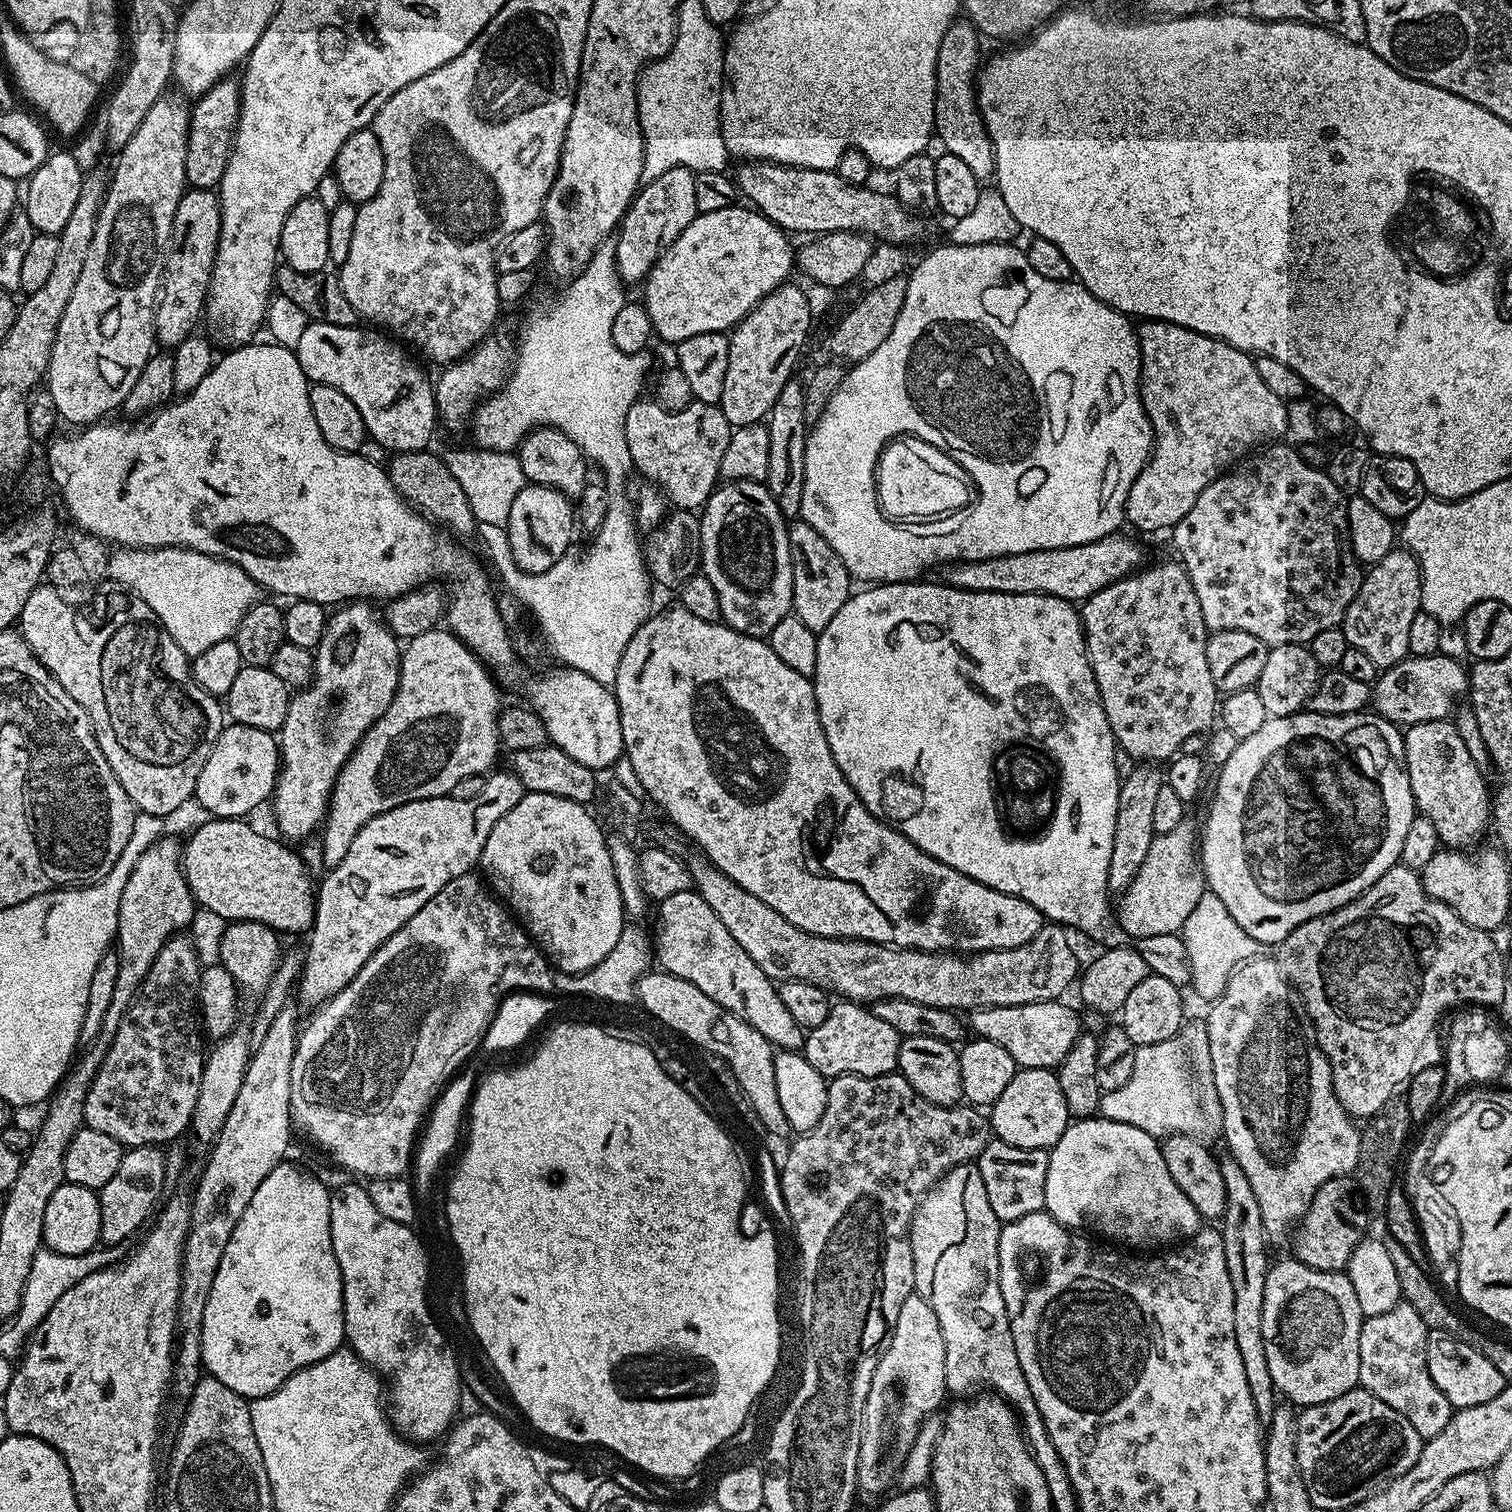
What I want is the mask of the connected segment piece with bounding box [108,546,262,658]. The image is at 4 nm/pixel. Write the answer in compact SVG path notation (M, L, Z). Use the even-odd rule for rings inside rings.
M125 548L115 549L116 553L108 560L108 576L117 580L117 585L123 586L127 591L140 596L154 610L154 614L160 620L161 628L165 628L178 642L178 646L191 658L202 654L214 642L233 639L246 614L252 605L261 599L262 589L260 585L246 574L236 564L229 560L217 560L215 556L208 556L205 552L195 552L189 548Z

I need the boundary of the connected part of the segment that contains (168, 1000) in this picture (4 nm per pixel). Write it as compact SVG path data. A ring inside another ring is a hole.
M177 934L173 936L172 939L164 943L162 950L158 950L158 958L154 958L154 962L150 966L146 978L140 983L140 989L136 992L136 999L133 1000L132 1005L126 1010L126 1014L114 1034L111 1046L105 1051L104 1061L100 1063L98 1074L86 1094L84 1124L87 1125L87 1127L93 1128L94 1130L102 1130L102 1134L110 1134L110 1138L114 1138L118 1143L128 1148L141 1148L147 1144L168 1146L171 1140L176 1140L183 1132L187 1133L189 1131L192 1123L192 1115L194 1114L194 1106L198 1102L200 1083L202 1082L202 1070L204 1069L206 1059L206 1044L204 1048L205 1037L202 1035L202 1024L198 1019L197 1009L195 1008L196 1012L192 1009L192 1003L195 1005L198 1000L201 971L202 965L196 958L196 948L187 935Z

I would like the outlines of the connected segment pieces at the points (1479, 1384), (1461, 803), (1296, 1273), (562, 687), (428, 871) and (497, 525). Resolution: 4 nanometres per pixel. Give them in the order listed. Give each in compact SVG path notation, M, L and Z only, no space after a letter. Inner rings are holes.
M1429 1331L1426 1366L1430 1370L1430 1378L1434 1378L1434 1386L1446 1394L1453 1409L1482 1406L1482 1402L1490 1402L1490 1398L1495 1398L1506 1383L1506 1378L1490 1358L1482 1358L1478 1350L1470 1350L1466 1342L1458 1342L1458 1338L1445 1332Z
M1451 719L1446 720L1435 720L1434 722L1422 722L1421 724L1411 725L1404 732L1404 762L1408 766L1408 777L1410 778L1410 786L1412 787L1412 793L1416 799L1416 811L1419 815L1430 818L1430 822L1434 822L1434 830L1438 832L1438 838L1440 839L1441 845L1448 850L1468 850L1471 849L1471 844L1476 844L1480 840L1480 835L1484 832L1484 827L1489 827L1490 817L1492 815L1493 801L1490 799L1490 784L1486 781L1485 773L1475 766L1474 761L1470 758L1469 751L1466 750L1466 745L1459 738L1459 734L1456 733L1456 727Z
M1295 1258L1277 1264L1275 1261L1266 1274L1266 1298L1262 1298L1262 1342L1266 1346L1266 1366L1270 1366L1270 1378L1277 1393L1293 1405L1307 1406L1330 1402L1357 1387L1360 1382L1358 1346L1365 1319L1354 1286L1350 1286L1350 1278L1344 1272L1314 1270Z
M556 666L553 672L530 677L524 684L524 692L528 695L527 707L542 718L549 741L570 754L574 762L582 762L582 766L593 770L611 769L624 756L620 711L611 687L594 682L582 670Z
M511 770L495 772L496 771L493 771L491 775L487 777L485 785L482 786L482 790L479 790L474 798L463 801L447 795L431 796L425 800L406 802L394 810L386 810L382 814L374 816L370 822L366 822L366 826L362 826L362 830L358 830L354 842L350 842L350 850L346 850L346 858L342 858L342 862L332 864L330 871L318 884L318 891L316 892L316 916L312 919L310 935L307 937L309 940L308 944L306 943L304 970L298 978L298 996L300 992L301 1001L299 1000L299 1003L301 1005L304 1003L305 1006L308 1007L308 1010L315 1010L327 1004L336 993L340 992L355 978L358 974L358 970L362 970L362 966L366 966L368 959L370 959L397 930L402 926L406 926L406 922L410 922L410 918L414 918L414 914L418 914L418 910L422 910L422 906L426 906L426 902L430 902L430 898L434 898L434 894L438 894L438 890L442 890L442 886L446 886L446 882L450 882L459 876L469 875L469 873L479 865L480 855L486 846L486 838L490 838L490 830L494 830L498 818L502 818L510 810L514 810L514 806L518 806L518 802L522 802L522 798L526 794L522 782Z
M452 448L442 452L440 457L452 476L460 483L477 523L494 530L503 529L509 520L514 500L528 482L522 473L519 455L512 452L473 449Z

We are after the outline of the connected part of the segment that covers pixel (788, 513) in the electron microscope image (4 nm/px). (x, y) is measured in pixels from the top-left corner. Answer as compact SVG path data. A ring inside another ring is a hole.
M793 378L782 386L782 394L774 402L766 425L770 436L769 472L766 479L778 510L786 518L799 517L802 506L802 486L804 485L804 467L806 466L806 442L810 431L804 422L804 385Z

